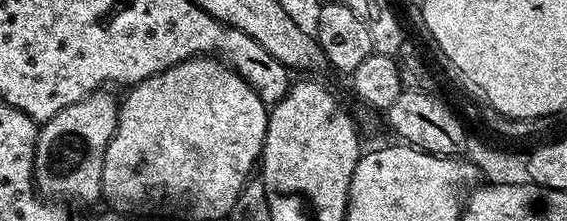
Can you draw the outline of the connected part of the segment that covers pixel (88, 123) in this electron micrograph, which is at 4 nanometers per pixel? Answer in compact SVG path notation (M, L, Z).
M100 90L89 94L81 102L73 102L73 106L65 106L65 110L53 114L53 118L49 118L38 129L35 139L35 183L44 197L54 198L59 202L80 200L83 204L91 204L95 199L100 199L103 191L105 150L117 130L121 107L120 101L114 100L107 92L110 91Z

